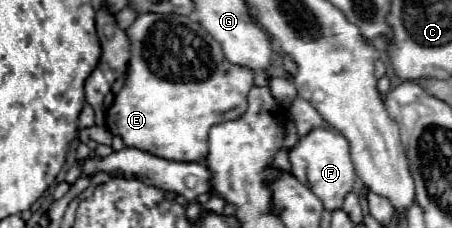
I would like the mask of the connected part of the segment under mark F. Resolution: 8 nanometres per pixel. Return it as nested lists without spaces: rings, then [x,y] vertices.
[[[311,129],[305,137],[301,137],[291,149],[289,149],[289,163],[291,163],[291,173],[307,185],[325,205],[325,209],[335,211],[341,209],[343,199],[349,191],[355,187],[355,169],[349,157],[349,145],[347,139],[333,129]]]

